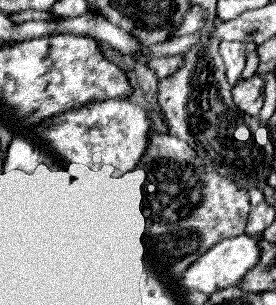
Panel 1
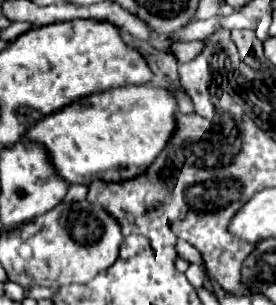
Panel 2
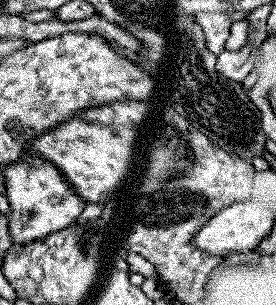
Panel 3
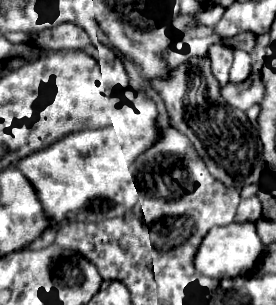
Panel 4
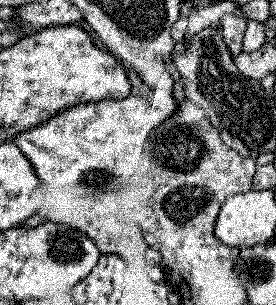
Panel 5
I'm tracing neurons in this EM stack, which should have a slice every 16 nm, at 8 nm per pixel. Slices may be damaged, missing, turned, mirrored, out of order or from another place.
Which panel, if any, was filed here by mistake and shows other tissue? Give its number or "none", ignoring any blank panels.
none

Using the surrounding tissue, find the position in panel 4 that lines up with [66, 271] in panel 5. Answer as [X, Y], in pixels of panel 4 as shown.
[67, 296]

